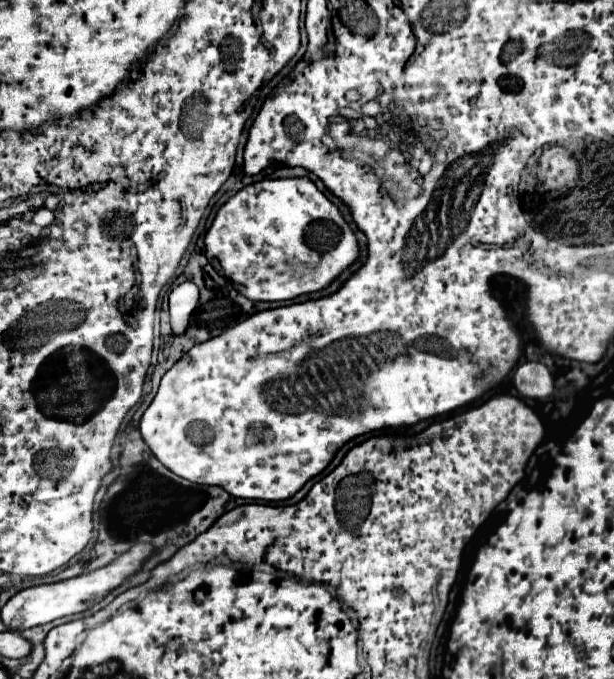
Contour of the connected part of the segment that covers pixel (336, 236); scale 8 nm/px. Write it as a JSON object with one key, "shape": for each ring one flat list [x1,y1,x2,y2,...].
{"shape":[[263,179,243,187,215,215,205,235,205,255,219,265,233,287,251,301,289,301,325,289,357,255,357,239,339,209,309,179]]}

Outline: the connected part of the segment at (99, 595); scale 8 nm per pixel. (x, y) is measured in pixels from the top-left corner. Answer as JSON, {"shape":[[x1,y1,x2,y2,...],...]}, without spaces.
{"shape":[[135,545,129,553,121,555,117,561,109,563,103,569,97,569,97,571,91,571,87,575,79,575,79,577,73,577,73,579,65,579,65,581,59,581,59,583,47,583,47,585,35,585,35,587,23,589,3,605,1,621,7,625,9,631,21,633,25,629,45,625,45,623,51,623,55,619,87,611,95,603,99,603,111,589,115,589,129,575,133,575,141,567,145,557,151,555,151,551,153,551,151,545]]}

